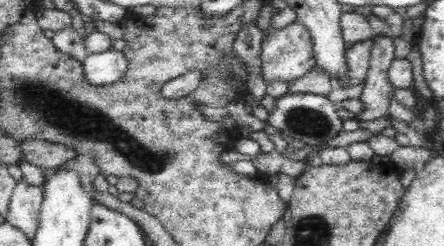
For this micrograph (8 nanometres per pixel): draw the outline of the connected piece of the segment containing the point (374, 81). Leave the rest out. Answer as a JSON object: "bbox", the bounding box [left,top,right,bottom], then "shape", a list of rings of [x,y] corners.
{"bbox":[359,34,395,121],"shape":[[[374,34],[372,51],[370,51],[369,70],[364,81],[363,90],[359,100],[364,103],[359,121],[374,121],[388,113],[389,104],[394,98],[394,86],[388,80],[388,69],[395,60],[394,36]]]}

